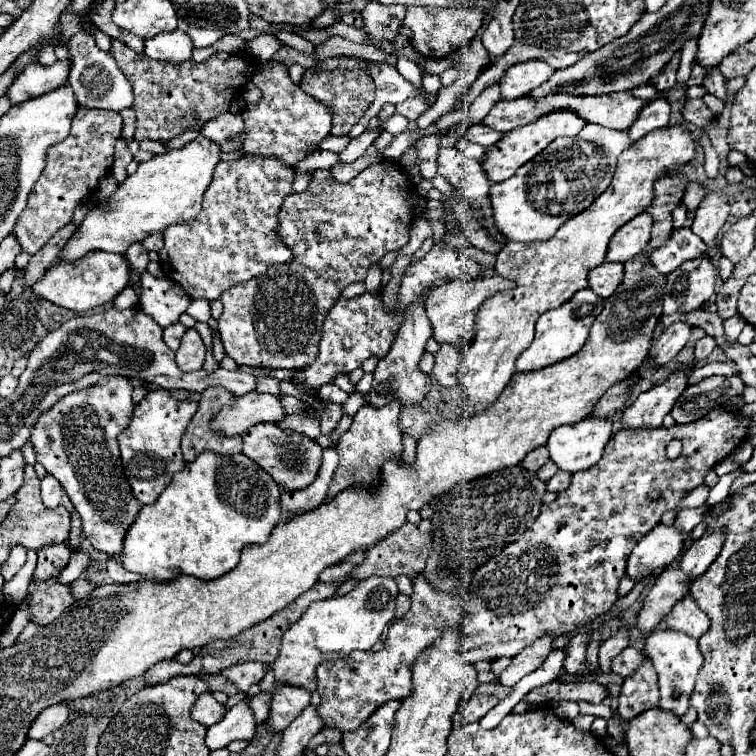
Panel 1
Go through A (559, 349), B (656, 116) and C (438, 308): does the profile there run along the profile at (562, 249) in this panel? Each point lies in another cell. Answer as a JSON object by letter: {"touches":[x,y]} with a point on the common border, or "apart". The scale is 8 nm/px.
{"A":{"touches":[537,320]},"B":{"touches":[650,132]},"C":{"touches":[484,300]}}

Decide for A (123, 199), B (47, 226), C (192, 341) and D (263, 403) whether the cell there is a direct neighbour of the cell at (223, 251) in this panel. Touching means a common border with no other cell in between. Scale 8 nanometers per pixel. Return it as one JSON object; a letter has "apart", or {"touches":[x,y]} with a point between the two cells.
{"A":{"touches":[201,203]},"B":"apart","C":"apart","D":"apart"}

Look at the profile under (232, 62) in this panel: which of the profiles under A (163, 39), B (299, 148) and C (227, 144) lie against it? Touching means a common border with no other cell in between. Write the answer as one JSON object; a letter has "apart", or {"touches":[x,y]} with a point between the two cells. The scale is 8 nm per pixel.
{"A":{"touches":[166,63]},"B":{"touches":[254,72]},"C":{"touches":[212,118]}}

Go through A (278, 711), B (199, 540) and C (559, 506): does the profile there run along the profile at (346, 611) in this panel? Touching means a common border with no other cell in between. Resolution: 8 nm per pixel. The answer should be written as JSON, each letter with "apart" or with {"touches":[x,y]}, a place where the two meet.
{"A":{"touches":[298,686]},"B":"apart","C":{"touches":[335,659]}}

